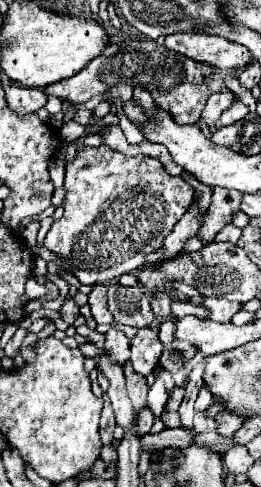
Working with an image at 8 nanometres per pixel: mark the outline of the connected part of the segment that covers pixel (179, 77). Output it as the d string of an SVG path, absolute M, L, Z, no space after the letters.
M131 37L119 43L111 43L107 49L103 49L99 57L91 61L91 65L83 67L75 77L69 77L67 81L57 81L55 85L49 85L45 93L55 95L63 101L85 103L89 101L89 97L101 95L117 83L125 83L133 87L133 81L137 81L137 85L145 87L153 95L153 101L157 107L169 111L179 125L189 125L199 121L203 105L207 103L211 93L219 93L227 89L223 83L227 73L229 71L187 59L167 49L165 45L159 45L153 39L139 41L139 37Z

